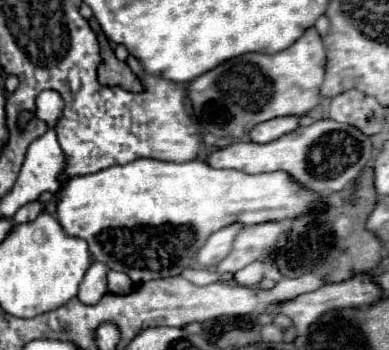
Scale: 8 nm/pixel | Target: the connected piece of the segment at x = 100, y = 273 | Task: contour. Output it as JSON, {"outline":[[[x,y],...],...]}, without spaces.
{"outline":[[[93,261],[91,269],[85,273],[81,285],[79,285],[79,293],[77,299],[85,305],[95,305],[105,293],[107,293],[107,269],[105,265],[101,265],[99,261]]]}

